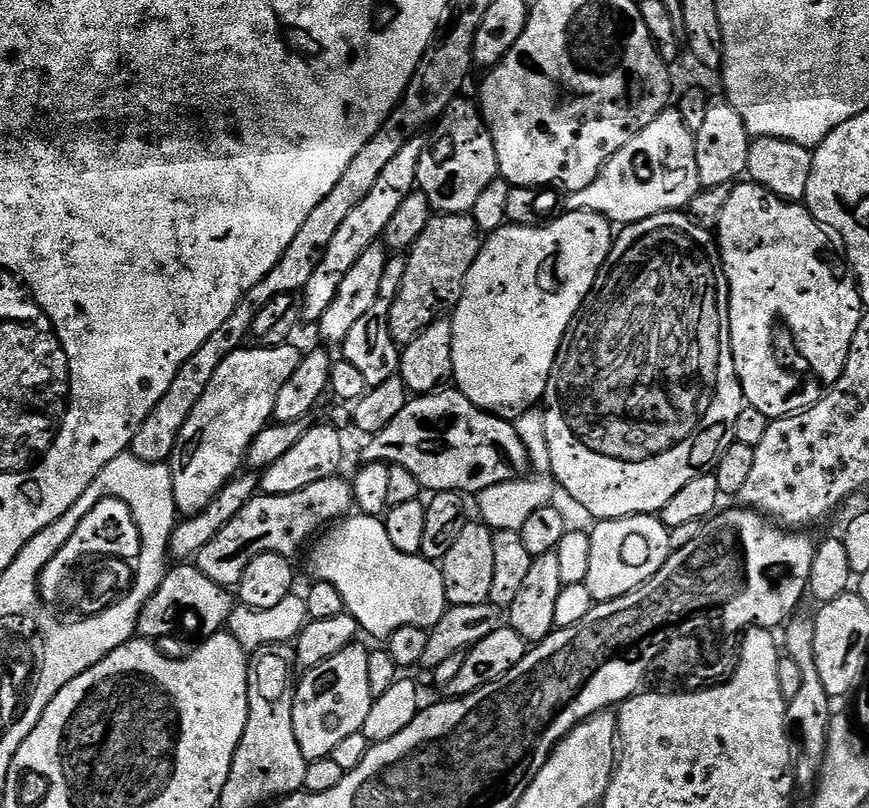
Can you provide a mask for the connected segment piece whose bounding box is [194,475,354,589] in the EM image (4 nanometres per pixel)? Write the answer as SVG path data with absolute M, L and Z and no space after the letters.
M334 475L322 482L314 482L314 486L306 486L306 490L298 490L294 494L257 494L253 500L246 502L246 506L242 506L242 510L238 510L238 515L224 527L222 534L218 534L210 546L196 555L196 567L202 570L202 574L206 574L206 578L210 578L210 582L218 582L223 588L231 589L239 585L246 566L250 566L258 554L273 552L289 558L295 557L295 552L304 543L307 545L321 529L345 519L353 511L351 483L347 479L340 479L339 475Z

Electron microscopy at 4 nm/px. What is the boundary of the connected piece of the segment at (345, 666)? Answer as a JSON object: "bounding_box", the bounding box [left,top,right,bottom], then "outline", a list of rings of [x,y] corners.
{"bounding_box":[294,642,374,761],"outline":[[[354,642],[299,677],[294,698],[294,738],[298,738],[308,761],[331,756],[338,742],[363,729],[374,699],[370,694],[368,654],[367,647]]]}

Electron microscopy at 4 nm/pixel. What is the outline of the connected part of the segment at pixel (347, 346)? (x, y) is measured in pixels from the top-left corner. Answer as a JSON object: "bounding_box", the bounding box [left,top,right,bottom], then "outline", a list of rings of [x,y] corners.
{"bounding_box":[342,254,406,389],"outline":[[[396,254],[391,257],[386,266],[386,274],[382,274],[382,286],[380,287],[380,297],[374,306],[362,318],[358,318],[358,323],[350,334],[346,334],[342,345],[342,356],[350,362],[350,366],[355,366],[362,378],[366,378],[369,389],[382,386],[391,376],[397,375],[400,370],[401,349],[393,340],[387,321],[392,304],[396,301],[398,290],[402,286],[402,274],[406,274],[406,259],[403,255]]]}

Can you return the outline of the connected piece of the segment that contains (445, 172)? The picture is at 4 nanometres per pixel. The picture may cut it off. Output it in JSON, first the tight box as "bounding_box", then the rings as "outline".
{"bounding_box":[416,103,500,216],"outline":[[[453,103],[431,129],[432,137],[427,137],[416,175],[419,191],[426,194],[433,213],[446,216],[471,213],[490,182],[500,176],[494,142],[487,127],[452,128],[455,124],[468,124],[472,120],[471,110],[460,103]]]}

